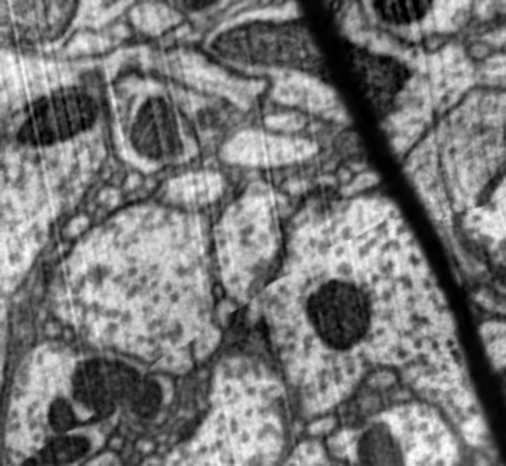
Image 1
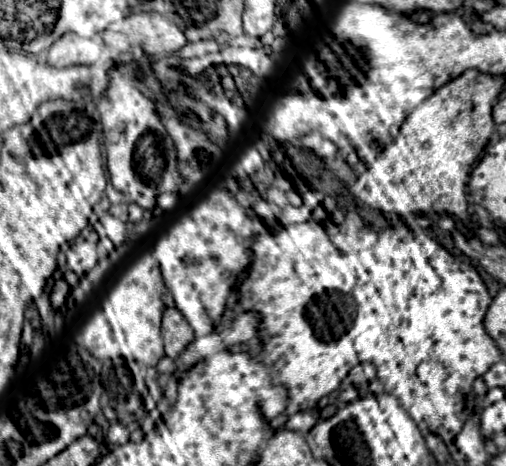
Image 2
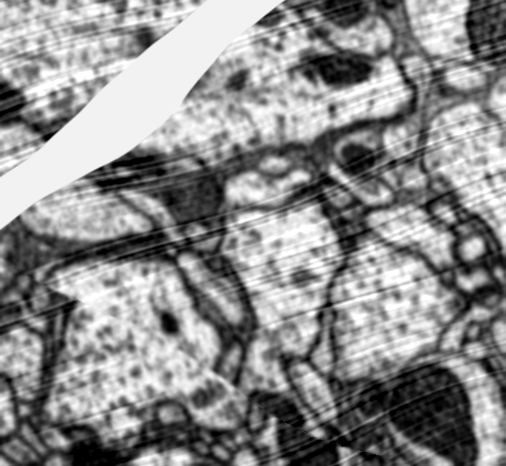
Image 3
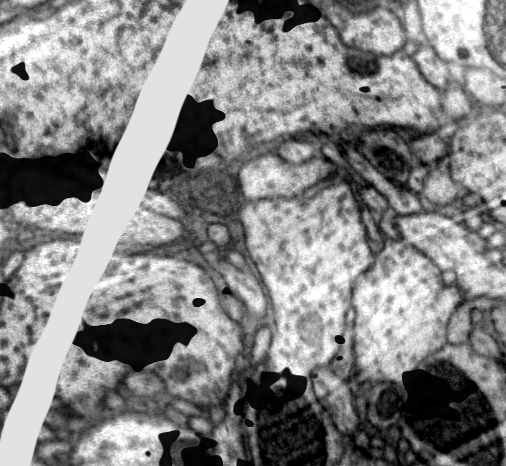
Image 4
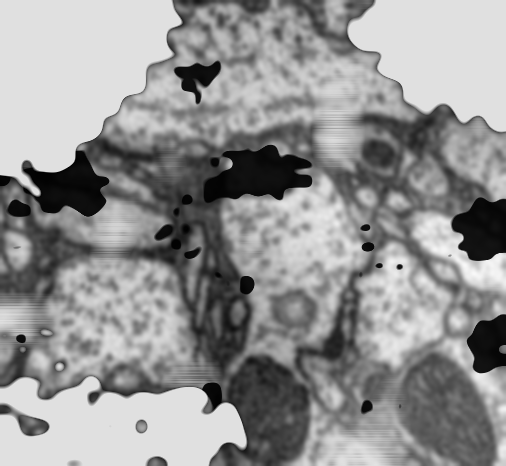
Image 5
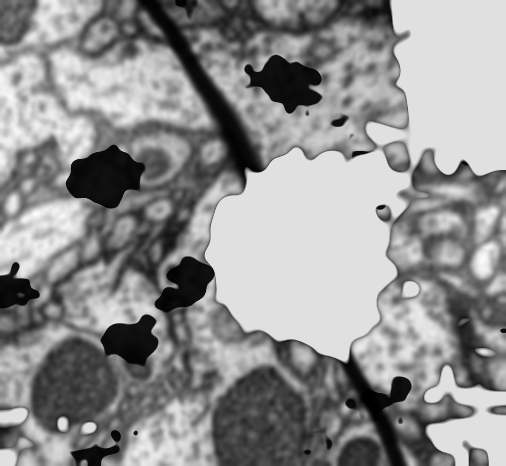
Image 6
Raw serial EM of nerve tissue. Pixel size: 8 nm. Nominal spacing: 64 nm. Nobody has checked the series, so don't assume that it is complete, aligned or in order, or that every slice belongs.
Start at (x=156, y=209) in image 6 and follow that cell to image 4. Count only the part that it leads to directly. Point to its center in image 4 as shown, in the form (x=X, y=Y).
(x=370, y=196)

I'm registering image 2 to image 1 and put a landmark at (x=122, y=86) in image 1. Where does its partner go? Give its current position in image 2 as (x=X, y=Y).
(x=117, y=103)

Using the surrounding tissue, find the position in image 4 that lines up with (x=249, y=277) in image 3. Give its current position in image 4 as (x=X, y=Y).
(x=275, y=277)

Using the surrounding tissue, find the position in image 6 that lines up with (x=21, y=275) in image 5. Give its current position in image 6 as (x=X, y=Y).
(x=480, y=291)

